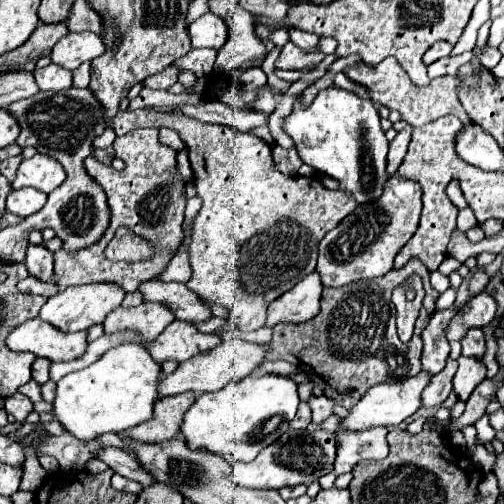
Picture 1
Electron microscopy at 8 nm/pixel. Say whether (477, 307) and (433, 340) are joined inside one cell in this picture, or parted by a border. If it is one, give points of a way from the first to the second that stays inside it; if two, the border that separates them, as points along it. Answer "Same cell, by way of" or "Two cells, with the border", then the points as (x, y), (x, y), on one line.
Two cells, with the border (449, 342), (447, 340), (446, 334), (448, 332), (450, 322), (458, 313), (460, 313), (462, 308), (464, 308), (464, 305)

